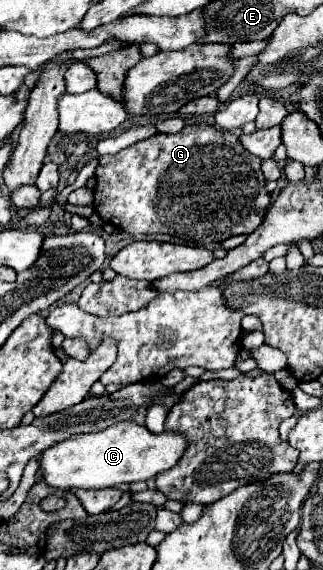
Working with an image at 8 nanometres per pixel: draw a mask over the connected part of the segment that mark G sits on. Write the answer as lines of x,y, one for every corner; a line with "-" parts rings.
192,124
192,126
186,126
178,134
156,134
152,138
140,140
140,142
124,148
122,152
118,152
114,156
100,156
100,164
96,168
94,208
108,224
114,224
128,234
170,234
170,236
182,238
186,242
192,240
194,244
214,244
214,242
222,242
222,240
236,236
236,234
252,234
260,226
262,216
264,216
266,208
270,206
270,194
266,192
264,182
266,180
264,180
264,174
260,172
260,160
256,156
250,156
250,152
246,152
246,148
242,148
236,134
218,130
212,124

